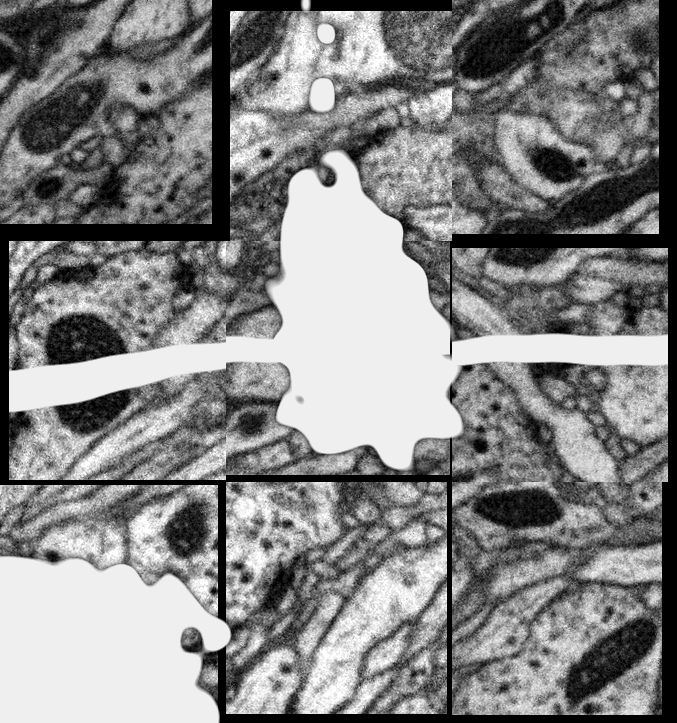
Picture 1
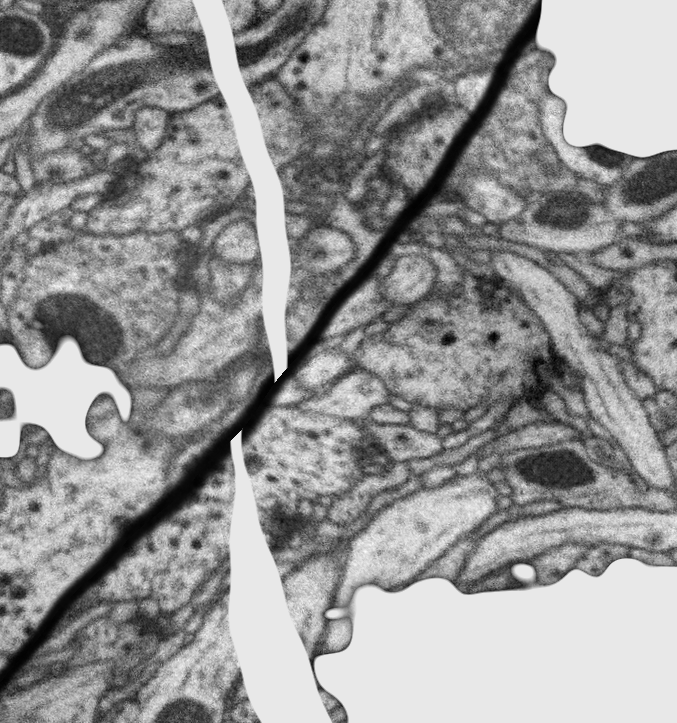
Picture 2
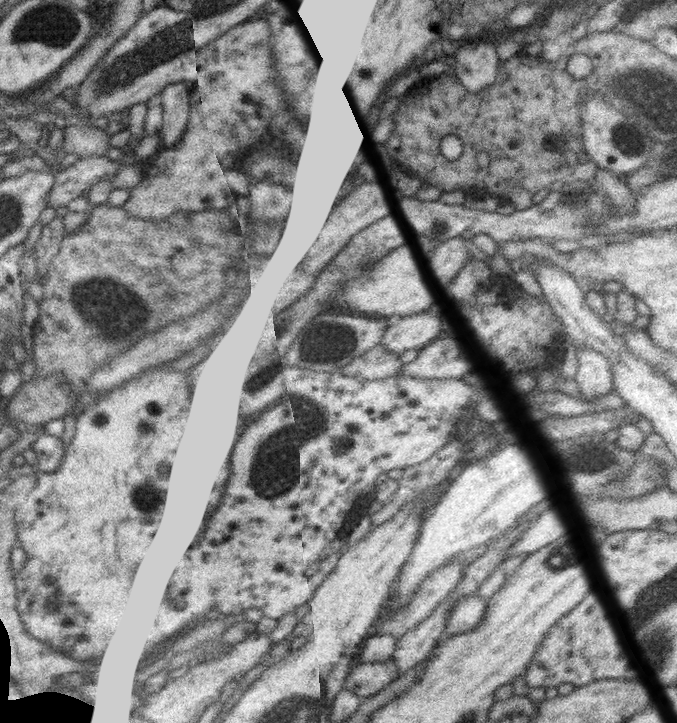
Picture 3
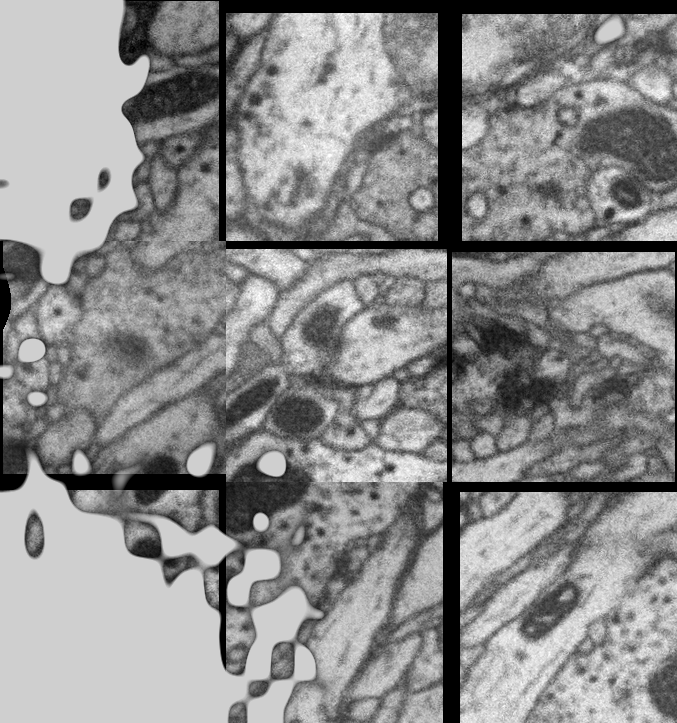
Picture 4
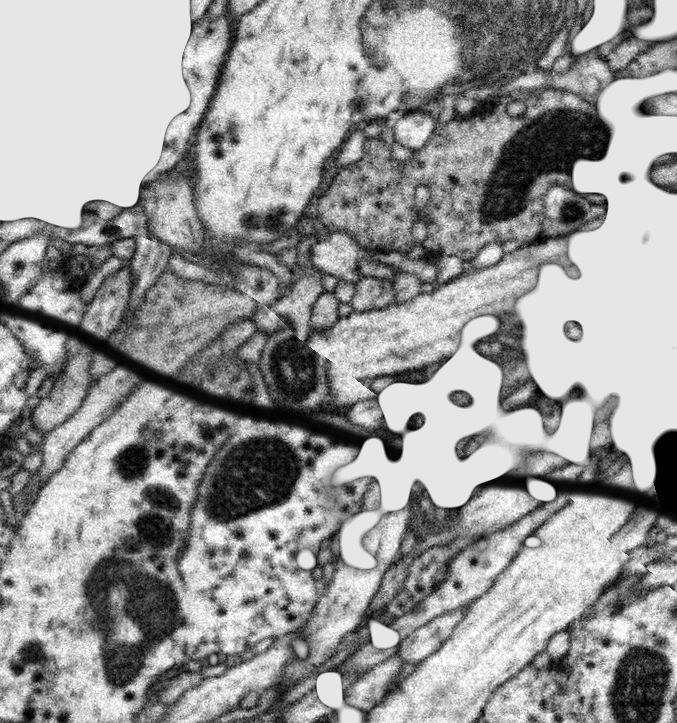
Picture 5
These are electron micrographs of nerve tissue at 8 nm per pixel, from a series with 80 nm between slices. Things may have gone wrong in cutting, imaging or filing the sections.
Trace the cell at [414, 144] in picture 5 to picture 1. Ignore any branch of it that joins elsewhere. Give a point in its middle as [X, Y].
[434, 107]

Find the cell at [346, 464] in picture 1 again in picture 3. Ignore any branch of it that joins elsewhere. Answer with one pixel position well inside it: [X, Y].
[448, 359]

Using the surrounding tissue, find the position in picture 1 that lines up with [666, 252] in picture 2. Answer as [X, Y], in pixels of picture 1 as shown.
[615, 280]

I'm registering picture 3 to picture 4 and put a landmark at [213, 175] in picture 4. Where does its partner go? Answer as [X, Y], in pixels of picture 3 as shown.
[223, 85]

